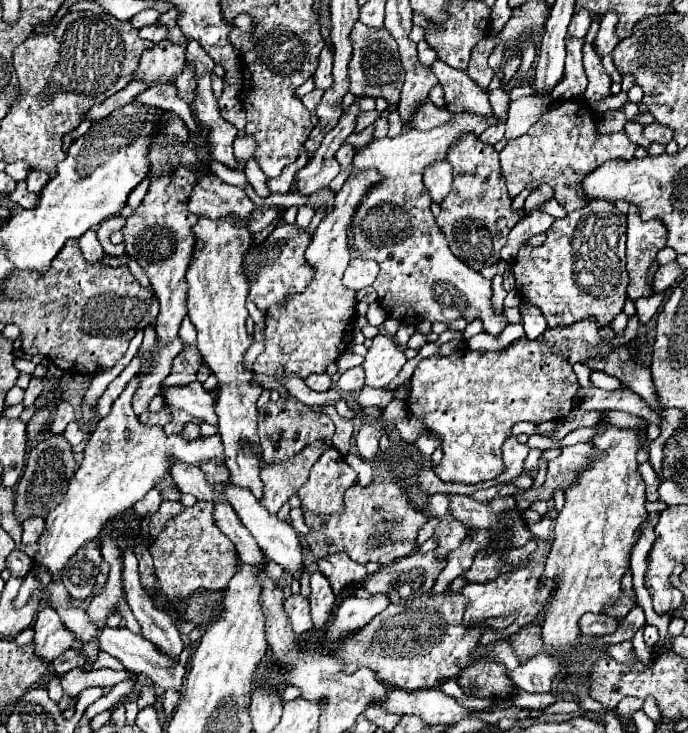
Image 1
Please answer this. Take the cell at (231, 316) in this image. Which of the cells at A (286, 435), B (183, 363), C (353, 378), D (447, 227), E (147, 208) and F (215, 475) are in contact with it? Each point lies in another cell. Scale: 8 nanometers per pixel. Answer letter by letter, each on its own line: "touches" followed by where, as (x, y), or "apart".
A: touches (258, 433)
B: touches (198, 351)
C: apart
D: apart
E: touches (188, 266)
F: touches (227, 471)

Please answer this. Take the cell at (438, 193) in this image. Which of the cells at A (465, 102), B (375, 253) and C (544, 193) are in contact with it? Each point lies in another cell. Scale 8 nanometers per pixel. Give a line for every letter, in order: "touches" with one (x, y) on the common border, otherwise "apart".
A: apart
B: touches (422, 177)
C: apart

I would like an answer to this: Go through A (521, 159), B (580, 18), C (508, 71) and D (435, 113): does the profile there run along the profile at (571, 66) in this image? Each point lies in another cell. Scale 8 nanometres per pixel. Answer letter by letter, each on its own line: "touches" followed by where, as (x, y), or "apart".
A: touches (563, 99)
B: touches (575, 37)
C: apart
D: apart

